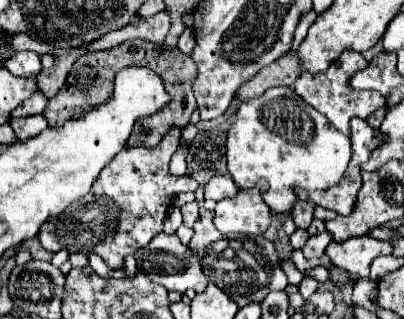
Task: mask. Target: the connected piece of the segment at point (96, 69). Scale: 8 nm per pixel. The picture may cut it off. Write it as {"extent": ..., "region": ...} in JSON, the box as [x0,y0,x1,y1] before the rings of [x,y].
{"extent":[42,39,196,149],"region":[[[136,39],[136,41],[116,45],[112,49],[106,49],[106,51],[86,53],[86,55],[78,57],[76,63],[72,65],[68,77],[66,77],[64,87],[48,101],[46,109],[42,111],[48,125],[58,127],[58,125],[64,125],[70,119],[80,119],[82,113],[94,109],[96,105],[106,103],[108,99],[112,99],[114,77],[124,67],[148,67],[148,69],[152,69],[158,77],[162,77],[166,91],[172,97],[172,101],[166,107],[156,111],[152,117],[140,119],[134,125],[132,135],[126,141],[126,147],[154,149],[154,147],[158,147],[162,137],[172,127],[186,127],[190,123],[190,115],[196,109],[196,101],[194,101],[194,93],[192,93],[192,81],[196,79],[196,63],[192,61],[190,55],[184,55],[178,47],[166,47],[166,45],[160,45],[160,43]]]}

